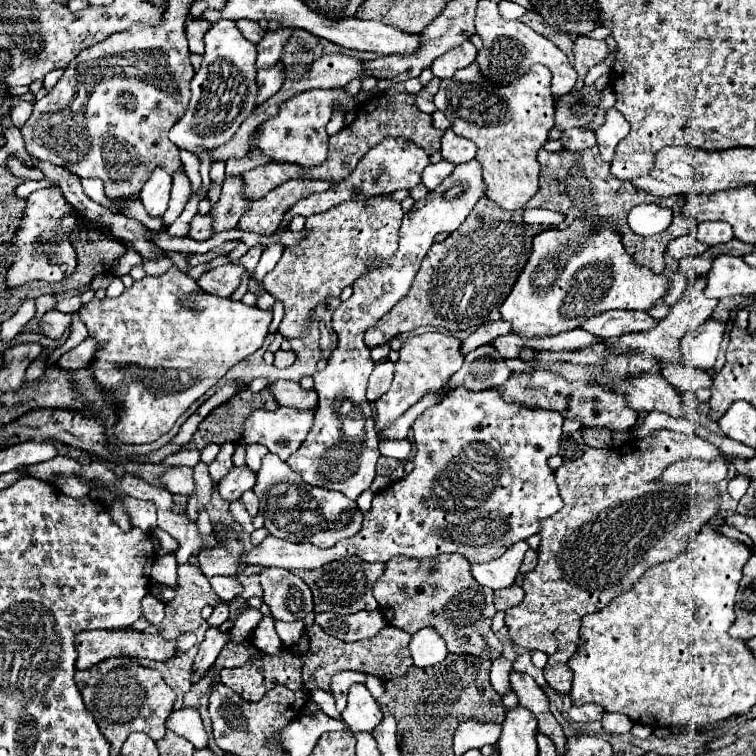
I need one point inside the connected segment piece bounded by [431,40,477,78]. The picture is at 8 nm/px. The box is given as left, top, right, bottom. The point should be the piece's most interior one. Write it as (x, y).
(445, 66)

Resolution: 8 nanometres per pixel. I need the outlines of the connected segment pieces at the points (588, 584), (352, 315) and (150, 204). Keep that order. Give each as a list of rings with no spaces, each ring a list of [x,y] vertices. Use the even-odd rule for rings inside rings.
[[[659,430],[643,440],[629,440],[621,448],[601,450],[593,446],[585,446],[585,452],[569,462],[563,462],[555,470],[555,482],[559,486],[559,496],[563,498],[565,506],[555,516],[545,518],[539,524],[541,546],[537,550],[537,566],[535,570],[523,576],[523,590],[525,598],[519,606],[505,610],[505,626],[513,642],[521,648],[541,650],[549,656],[543,676],[551,690],[559,694],[569,694],[573,674],[565,666],[571,654],[577,650],[579,642],[579,626],[581,616],[591,614],[607,606],[619,594],[625,594],[649,566],[659,562],[671,560],[673,556],[681,554],[685,546],[689,546],[689,538],[701,530],[705,524],[699,520],[705,512],[705,506],[695,506],[707,494],[689,494],[689,490],[663,490],[659,482],[661,472],[679,460],[701,458],[701,460],[729,460],[729,462],[749,462],[743,456],[727,456],[719,450],[719,446],[711,444],[709,440],[697,434],[683,434],[673,430]]]
[[[477,160],[455,166],[449,178],[445,178],[441,186],[429,192],[425,202],[417,202],[415,208],[405,214],[399,230],[397,254],[393,254],[387,264],[369,270],[369,274],[359,278],[353,284],[353,296],[333,310],[333,328],[339,336],[339,342],[329,358],[327,368],[313,374],[315,392],[319,394],[315,422],[297,454],[291,454],[287,460],[287,464],[295,472],[299,472],[305,482],[343,492],[351,500],[355,500],[363,490],[371,486],[379,458],[379,438],[373,428],[375,422],[369,400],[365,398],[367,380],[375,368],[375,362],[371,360],[371,350],[363,342],[363,334],[409,292],[421,260],[435,242],[435,236],[439,232],[455,232],[473,210],[473,206],[485,196],[485,192],[487,186],[481,178],[481,164]],[[343,424],[357,424],[359,434],[345,434]]]
[[[155,168],[149,174],[139,198],[151,216],[163,216],[163,212],[167,210],[169,192],[171,192],[171,176],[163,168]]]

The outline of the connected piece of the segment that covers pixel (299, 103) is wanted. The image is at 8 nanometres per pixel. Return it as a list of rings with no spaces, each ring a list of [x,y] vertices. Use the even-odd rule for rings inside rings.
[[[309,90],[285,100],[279,106],[279,112],[255,130],[249,152],[261,150],[267,158],[271,158],[271,162],[289,162],[303,168],[321,166],[329,152],[329,134],[325,132],[325,126],[331,118],[333,102],[339,102],[345,112],[355,110],[355,102],[349,96],[333,90]]]

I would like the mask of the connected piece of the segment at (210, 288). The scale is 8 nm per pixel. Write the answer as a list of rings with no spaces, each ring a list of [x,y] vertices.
[[[225,264],[225,266],[219,266],[211,272],[205,272],[197,280],[197,284],[209,294],[231,296],[239,288],[243,274],[245,274],[245,268],[241,264]]]

